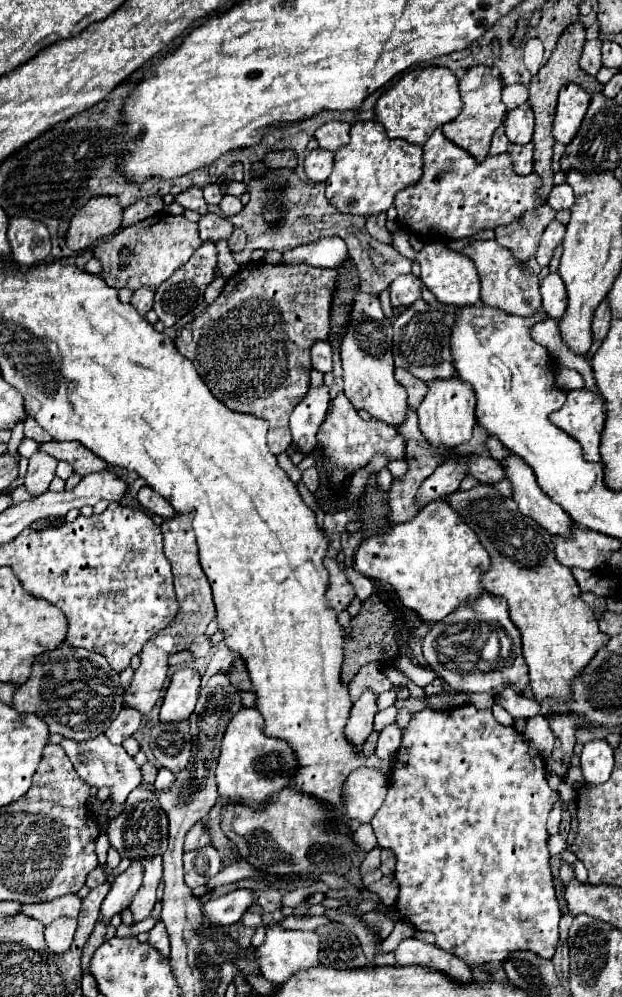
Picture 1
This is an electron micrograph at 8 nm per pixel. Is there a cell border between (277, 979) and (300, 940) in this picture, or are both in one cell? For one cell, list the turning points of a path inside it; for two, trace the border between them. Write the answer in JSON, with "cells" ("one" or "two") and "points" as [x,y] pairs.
{"cells":"one","points":[[283,972]]}

